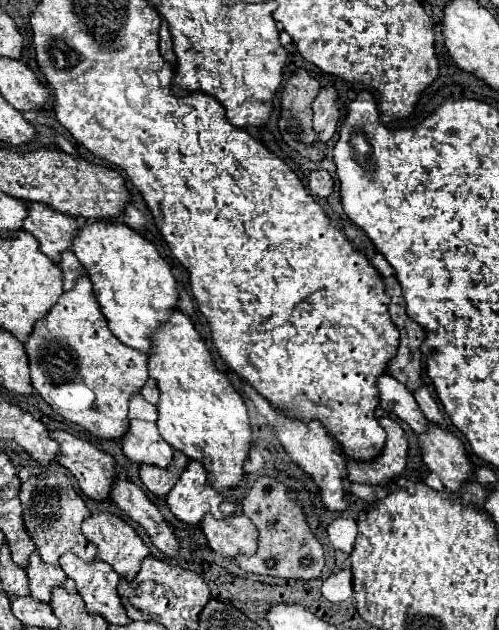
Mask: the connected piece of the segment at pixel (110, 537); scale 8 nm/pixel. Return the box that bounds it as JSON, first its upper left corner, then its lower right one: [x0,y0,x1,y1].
[82,513,150,579]

